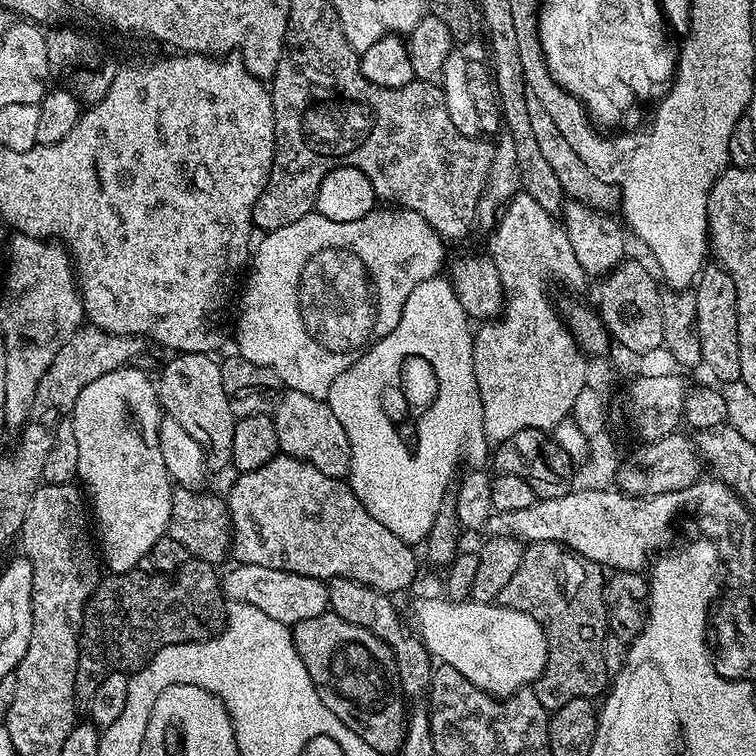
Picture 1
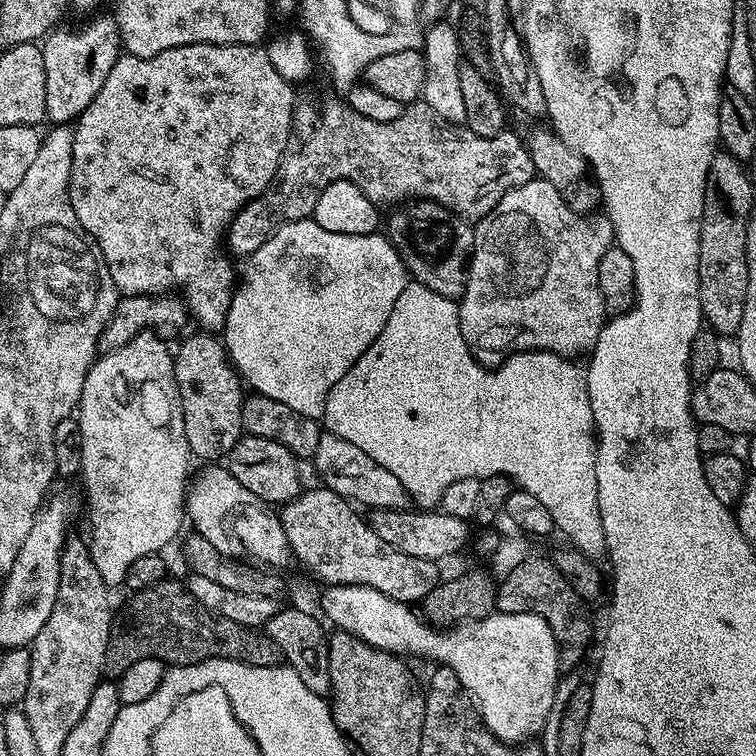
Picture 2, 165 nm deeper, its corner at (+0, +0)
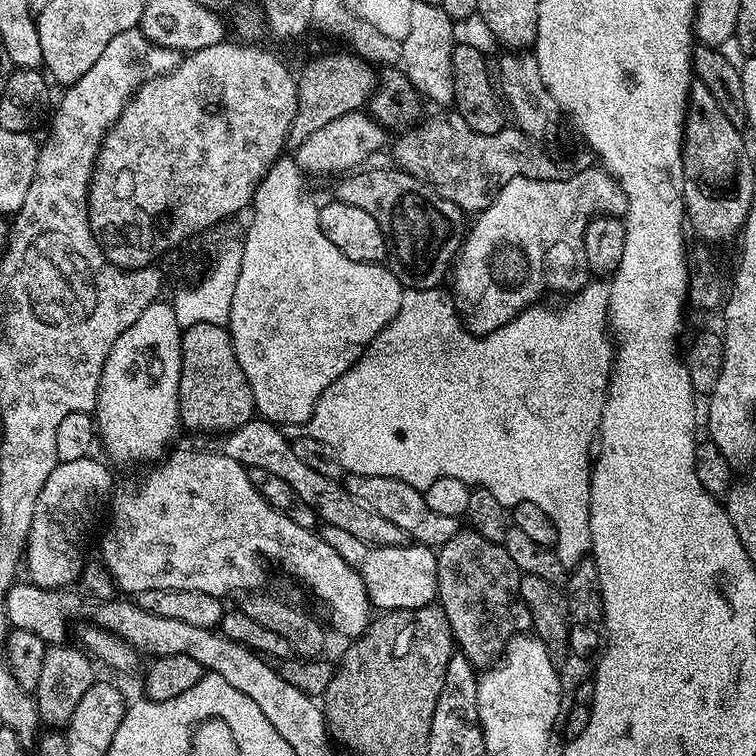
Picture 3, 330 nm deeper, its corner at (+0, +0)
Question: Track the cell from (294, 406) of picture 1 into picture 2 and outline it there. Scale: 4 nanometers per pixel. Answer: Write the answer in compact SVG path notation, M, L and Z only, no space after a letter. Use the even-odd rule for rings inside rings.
M331 434L321 435L316 443L316 452L310 458L311 463L316 463L316 472L320 475L319 483L323 487L334 490L342 499L351 502L353 505L369 504L369 509L377 508L408 508L410 497L406 486L386 470L366 450L358 450L354 442L346 442L342 438Z

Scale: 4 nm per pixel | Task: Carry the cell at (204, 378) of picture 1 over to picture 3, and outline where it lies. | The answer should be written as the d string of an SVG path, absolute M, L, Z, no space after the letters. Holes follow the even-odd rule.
M200 322L183 329L180 338L180 423L192 432L227 434L257 415L254 394L238 358L227 327Z

